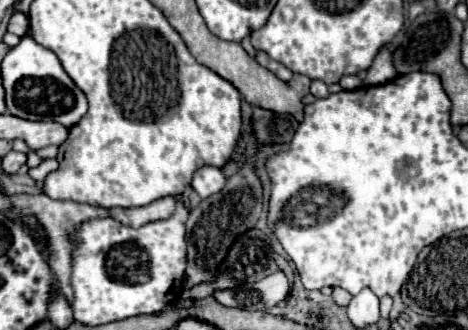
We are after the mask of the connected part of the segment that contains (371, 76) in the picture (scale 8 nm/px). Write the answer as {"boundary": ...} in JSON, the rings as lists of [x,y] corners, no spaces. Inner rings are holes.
{"boundary":[[[384,45],[374,63],[370,65],[368,69],[368,75],[364,77],[364,85],[382,85],[386,81],[392,81],[396,77],[396,67],[394,67],[394,61],[392,61],[392,51],[388,45]]]}

